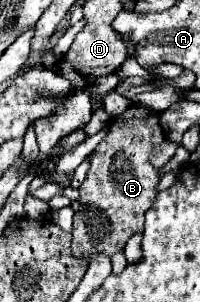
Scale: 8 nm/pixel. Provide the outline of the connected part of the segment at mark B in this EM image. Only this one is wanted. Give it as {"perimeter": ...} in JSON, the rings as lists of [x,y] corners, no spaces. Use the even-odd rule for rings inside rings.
{"perimeter":[[[130,106],[124,114],[110,122],[110,132],[94,150],[90,172],[80,186],[80,210],[74,214],[72,230],[72,252],[78,258],[92,260],[96,254],[112,256],[124,250],[124,244],[130,236],[134,236],[136,232],[144,232],[144,214],[152,206],[158,192],[156,186],[160,182],[158,170],[152,170],[150,154],[160,142],[164,142],[164,130],[160,130],[160,116],[144,106]]]}

